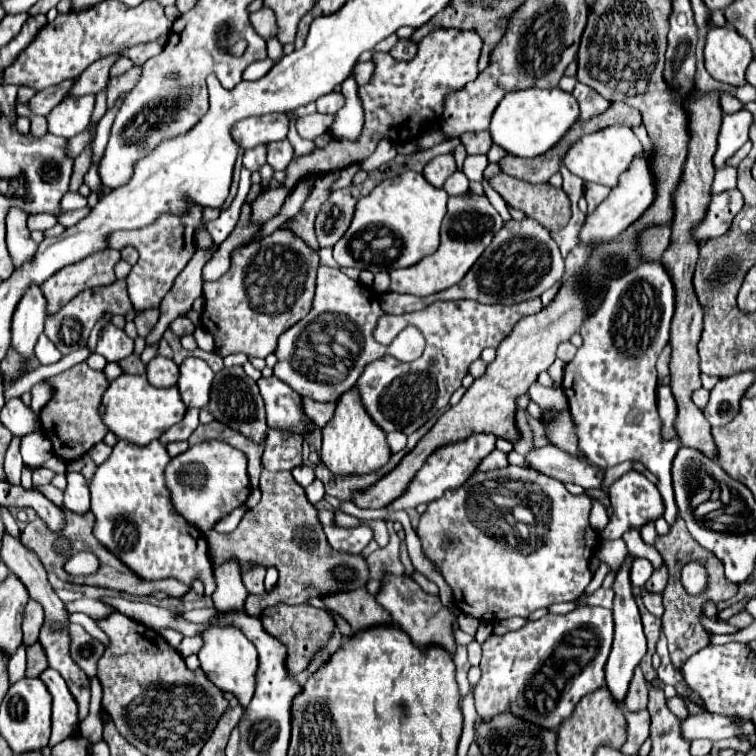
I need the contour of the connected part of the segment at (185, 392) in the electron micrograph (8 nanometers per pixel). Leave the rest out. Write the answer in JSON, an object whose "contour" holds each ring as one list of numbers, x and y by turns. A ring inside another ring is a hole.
{"contour":[[192,355,184,359,184,363,180,365,178,389,188,409,202,409,208,405,212,379,214,379,214,373,212,369,208,369,204,361,198,361]]}

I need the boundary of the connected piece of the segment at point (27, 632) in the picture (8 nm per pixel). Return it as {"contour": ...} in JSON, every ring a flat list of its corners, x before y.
{"contour":[[30,598,24,608,22,622,23,644,26,647,38,641,40,628,43,622,43,607,40,603]]}

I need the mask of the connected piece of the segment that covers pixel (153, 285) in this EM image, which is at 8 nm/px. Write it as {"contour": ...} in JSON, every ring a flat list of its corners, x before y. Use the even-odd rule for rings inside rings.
{"contour":[[190,209,188,215,162,215,156,223,136,229,136,231,114,231,108,235,108,247,121,250,126,245,132,245,138,249,140,259,132,267,128,275,128,297,136,311,154,309,160,305,164,295,170,291,174,279,182,273,182,269,192,259,194,247,194,229,202,221,202,209]]}

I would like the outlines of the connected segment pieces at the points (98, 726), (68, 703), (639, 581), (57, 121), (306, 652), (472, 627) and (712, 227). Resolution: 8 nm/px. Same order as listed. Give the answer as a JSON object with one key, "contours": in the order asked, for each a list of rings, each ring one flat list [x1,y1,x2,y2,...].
{"contours":[[[96,677,90,681,90,685,92,685,92,703,90,703,88,717,80,723,80,735,94,745,94,743,102,741,102,719,100,719,102,689,100,689,100,681]],[[48,667,40,675,40,679,48,685,48,691,52,695,52,737,50,737,48,747,54,747,56,743,74,735,80,723,78,705,66,687,66,681,60,677,60,673]],[[634,559,630,567,630,583,634,587,642,587,652,575,652,563,648,559]],[[70,95,46,115,48,131,70,139,88,127,92,109,94,109,94,95,82,95,82,97]],[[276,605,276,607,268,607,268,609,264,609,260,619,262,619,264,629,286,645,286,649,288,649,286,665,288,665,290,673,294,673,294,675,302,673,310,665,312,655,328,643,328,639,334,633,334,627,336,627,334,619,326,611,316,609,312,605,298,605,298,607]],[[461,613,458,617,458,624,462,631,475,636,477,629,479,627,480,621,471,615,466,615]],[[730,189,712,197,708,211,704,215,704,221,700,221,700,225,692,229,692,237,698,243,702,243,724,235,730,229,730,223,736,217,736,213,742,209,742,205,744,205,744,199,738,189]]]}

